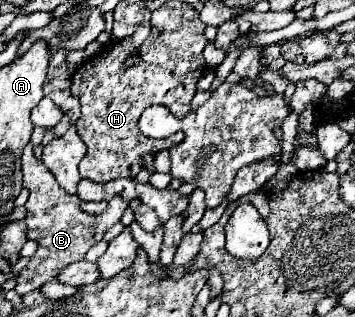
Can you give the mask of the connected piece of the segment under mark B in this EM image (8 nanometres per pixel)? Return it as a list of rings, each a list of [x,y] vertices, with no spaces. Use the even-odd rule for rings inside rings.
[[[32,144],[24,148],[22,156],[22,174],[24,174],[24,186],[30,188],[30,198],[26,202],[26,224],[28,224],[28,238],[38,242],[36,254],[30,258],[26,268],[16,278],[16,294],[26,294],[30,290],[42,288],[48,280],[56,278],[62,268],[66,268],[72,262],[84,260],[90,246],[100,242],[110,226],[120,222],[120,216],[128,204],[122,204],[122,200],[114,198],[106,206],[106,210],[98,216],[90,216],[78,208],[78,196],[70,196],[64,192],[64,188],[56,182],[52,172],[36,160],[32,152]]]

